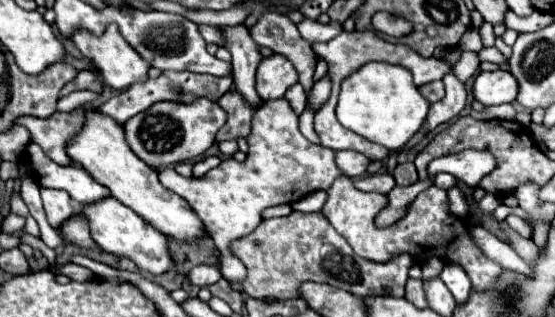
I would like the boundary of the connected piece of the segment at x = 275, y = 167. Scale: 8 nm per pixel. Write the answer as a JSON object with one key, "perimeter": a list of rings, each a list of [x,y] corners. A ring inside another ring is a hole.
{"perimeter":[[[287,99],[265,101],[255,111],[255,115],[253,115],[253,127],[251,129],[253,131],[247,137],[249,153],[247,153],[245,163],[237,163],[235,159],[225,159],[225,161],[221,161],[219,167],[211,169],[201,179],[193,179],[193,177],[185,179],[173,167],[165,167],[159,173],[159,179],[161,179],[163,187],[167,187],[167,189],[175,191],[177,195],[181,195],[191,205],[191,209],[197,213],[197,217],[203,221],[203,225],[207,229],[207,235],[215,241],[215,247],[223,253],[221,273],[223,273],[223,277],[227,281],[241,281],[241,279],[245,279],[245,271],[247,271],[245,265],[237,257],[231,255],[229,243],[235,241],[235,239],[239,239],[239,237],[249,235],[253,231],[253,227],[257,227],[261,223],[261,213],[267,207],[281,205],[281,203],[295,203],[295,201],[303,199],[305,195],[309,195],[313,191],[329,189],[331,183],[333,183],[333,179],[341,175],[341,171],[335,165],[335,151],[327,149],[327,147],[321,147],[321,145],[313,145],[313,143],[309,143],[301,135],[299,125],[297,125],[297,115],[291,109],[291,105],[289,105]]]}

